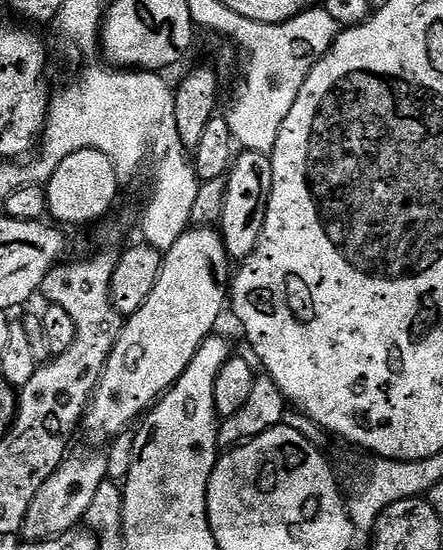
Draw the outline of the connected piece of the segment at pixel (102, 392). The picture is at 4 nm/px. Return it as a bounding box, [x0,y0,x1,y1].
[83,227,231,439]

